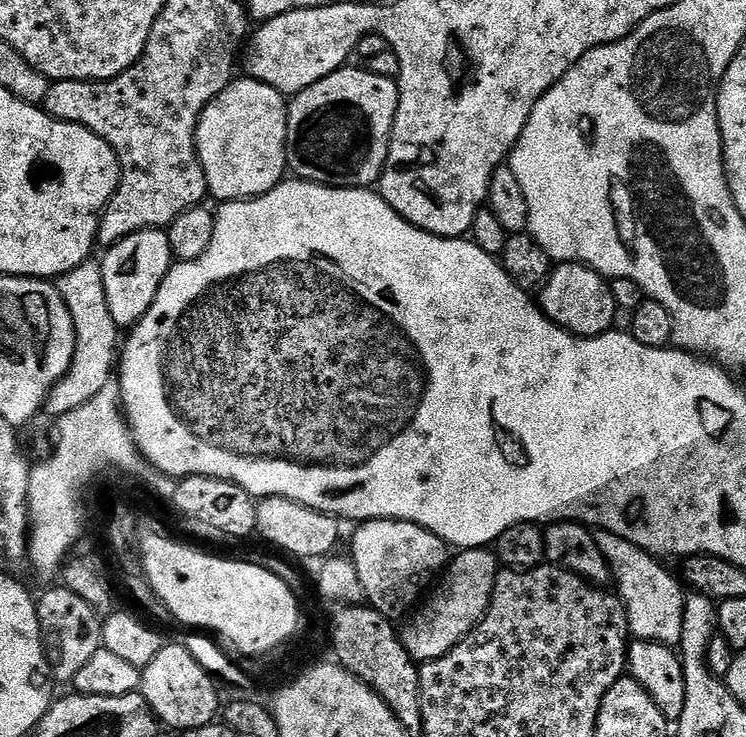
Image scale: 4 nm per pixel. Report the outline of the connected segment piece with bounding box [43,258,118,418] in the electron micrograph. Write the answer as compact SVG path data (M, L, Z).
M90 258L82 266L59 277L58 287L60 297L66 302L72 315L76 331L76 349L70 370L48 391L48 399L44 402L43 411L49 412L52 418L77 410L89 402L90 398L102 389L106 380L114 375L114 369L118 364L118 329L106 306L106 286L102 282L99 263Z

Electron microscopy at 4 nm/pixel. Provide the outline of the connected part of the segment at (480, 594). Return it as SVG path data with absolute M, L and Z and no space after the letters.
M466 548L457 551L449 559L442 576L444 585L432 597L429 595L423 601L424 609L422 604L415 613L417 616L409 622L408 629L403 629L404 647L412 655L413 660L417 662L437 660L438 657L445 656L459 640L472 635L492 600L497 571L498 557L495 551L488 548Z

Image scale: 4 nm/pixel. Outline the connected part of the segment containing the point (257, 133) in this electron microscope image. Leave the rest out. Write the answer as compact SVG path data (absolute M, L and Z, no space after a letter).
M251 78L233 79L232 83L226 85L214 99L202 110L200 121L196 127L196 152L200 156L200 161L204 167L204 177L208 183L208 191L214 197L217 196L217 201L231 202L234 200L246 200L257 196L264 196L270 190L274 190L276 185L285 179L286 169L288 167L288 155L286 154L286 130L288 129L288 106L289 101L284 93L279 92L276 88L266 86L262 82Z

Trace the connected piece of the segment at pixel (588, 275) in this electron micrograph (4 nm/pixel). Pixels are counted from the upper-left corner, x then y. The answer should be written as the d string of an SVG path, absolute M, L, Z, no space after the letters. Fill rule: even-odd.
M557 263L543 288L539 289L538 303L545 318L581 338L609 331L617 309L611 283L585 264Z

